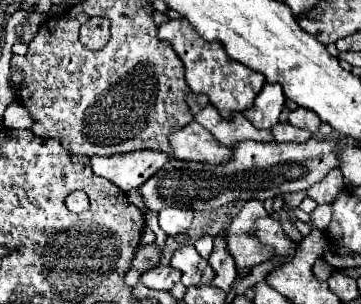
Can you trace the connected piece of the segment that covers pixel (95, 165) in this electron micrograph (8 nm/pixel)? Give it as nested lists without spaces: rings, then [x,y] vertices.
[[[139,150],[115,156],[93,156],[91,168],[97,176],[111,180],[123,192],[141,186],[151,174],[155,174],[165,162],[169,160],[167,154],[159,150]]]

